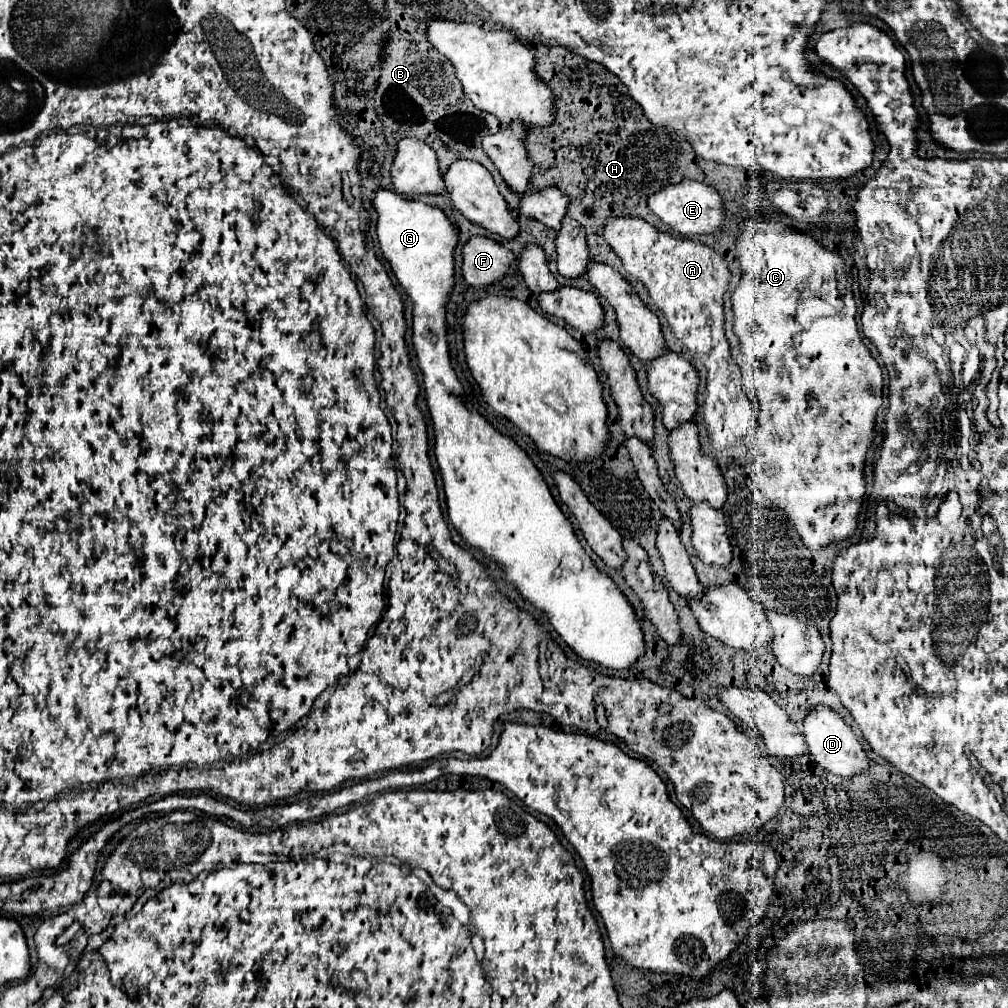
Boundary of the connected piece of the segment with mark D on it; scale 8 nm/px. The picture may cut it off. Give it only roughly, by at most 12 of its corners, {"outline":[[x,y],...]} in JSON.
{"outline":[[814,705],[800,731],[814,761],[840,777],[868,767],[850,725]]}

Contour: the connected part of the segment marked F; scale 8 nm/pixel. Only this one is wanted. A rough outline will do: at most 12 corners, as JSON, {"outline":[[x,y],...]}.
{"outline":[[474,235],[462,249],[462,277],[486,287],[508,271],[514,253]]}

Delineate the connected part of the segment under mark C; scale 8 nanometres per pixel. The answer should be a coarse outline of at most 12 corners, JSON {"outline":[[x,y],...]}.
{"outline":[[736,229],[746,473],[804,545],[850,537],[882,405],[850,267]]}

